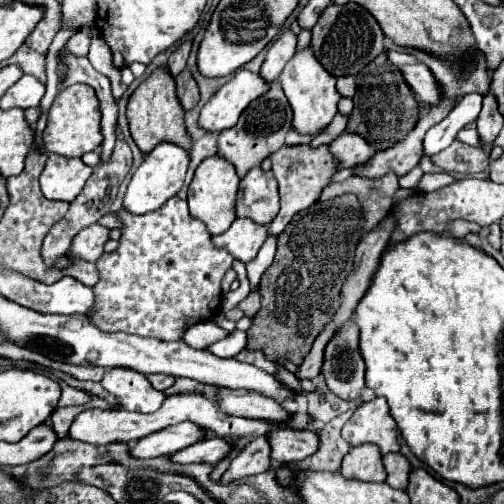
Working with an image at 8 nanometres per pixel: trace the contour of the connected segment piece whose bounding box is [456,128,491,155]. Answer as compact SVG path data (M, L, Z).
M464 128L462 129L456 136L456 139L460 140L461 142L471 145L480 147L483 151L488 155L491 151L491 147L483 145L479 141L479 135L475 128Z

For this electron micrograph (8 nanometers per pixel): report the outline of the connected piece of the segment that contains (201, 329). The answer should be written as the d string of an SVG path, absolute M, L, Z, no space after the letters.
M199 321L197 325L193 325L191 331L185 331L183 341L187 345L195 345L197 349L205 349L207 345L211 345L223 337L227 337L227 331L223 331L221 327L217 327L211 321Z

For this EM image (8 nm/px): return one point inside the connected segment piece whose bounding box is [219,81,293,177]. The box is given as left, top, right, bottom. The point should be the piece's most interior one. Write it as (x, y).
(261, 129)

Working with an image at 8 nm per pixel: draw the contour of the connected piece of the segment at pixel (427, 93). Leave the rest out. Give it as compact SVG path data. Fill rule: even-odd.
M401 65L401 71L403 71L403 77L405 77L405 83L409 87L413 87L415 97L419 101L435 105L441 99L439 85L435 83L431 71L425 65Z

